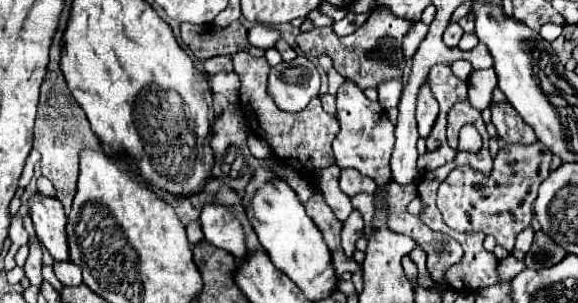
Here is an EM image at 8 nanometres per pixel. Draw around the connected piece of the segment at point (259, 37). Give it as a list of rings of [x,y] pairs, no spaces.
[[[253,25],[249,29],[249,41],[253,43],[253,47],[259,49],[271,49],[275,47],[275,43],[281,39],[279,29],[273,27],[265,27],[265,25]]]

